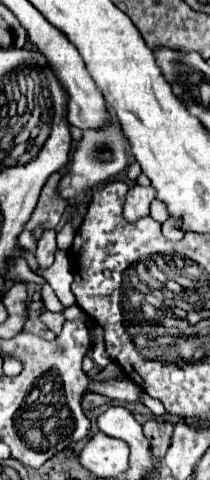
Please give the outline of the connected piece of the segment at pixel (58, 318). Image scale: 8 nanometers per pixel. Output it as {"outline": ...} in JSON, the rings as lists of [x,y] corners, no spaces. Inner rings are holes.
{"outline":[[[43,310],[43,314],[41,314],[39,318],[41,318],[41,322],[43,322],[43,324],[49,324],[49,328],[51,328],[55,334],[59,334],[59,332],[61,332],[63,322],[65,322],[63,314],[59,314],[59,312],[49,312],[49,310]]]}

